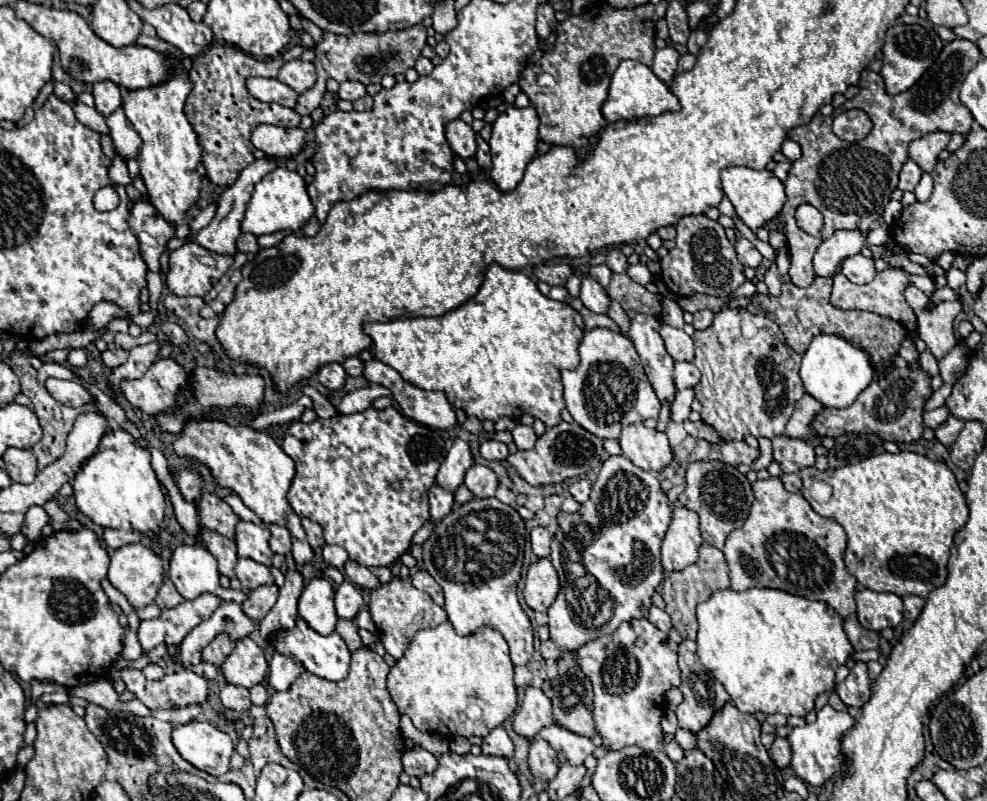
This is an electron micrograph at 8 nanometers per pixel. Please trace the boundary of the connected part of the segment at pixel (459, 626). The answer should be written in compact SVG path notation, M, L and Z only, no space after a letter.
M476 497L476 499L460 505L456 511L452 509L450 515L446 515L444 519L440 519L440 523L436 523L432 535L422 545L422 563L446 595L444 611L448 613L448 619L454 625L456 633L472 635L482 625L496 627L504 635L504 639L510 647L514 665L526 665L534 653L532 625L530 625L530 619L526 617L524 609L520 607L518 595L516 595L520 573L522 573L524 545L526 545L524 519L518 515L516 509L512 509L510 505L504 505L496 497L484 497L484 499Z

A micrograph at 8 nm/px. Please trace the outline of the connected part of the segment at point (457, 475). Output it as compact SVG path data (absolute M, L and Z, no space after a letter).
M456 439L436 475L436 483L446 491L456 491L464 483L464 473L472 465L470 445L462 439Z

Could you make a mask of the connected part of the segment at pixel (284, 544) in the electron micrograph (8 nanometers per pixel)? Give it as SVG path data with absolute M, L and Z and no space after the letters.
M270 523L268 529L270 529L270 533L272 533L272 537L270 537L270 549L272 549L274 553L286 555L286 553L290 551L290 547L292 547L288 529L286 529L284 525L274 525L274 523Z

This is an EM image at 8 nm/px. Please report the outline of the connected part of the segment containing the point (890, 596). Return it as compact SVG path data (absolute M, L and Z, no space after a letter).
M866 587L856 591L858 621L872 631L896 627L902 623L902 599L894 593L876 593Z

